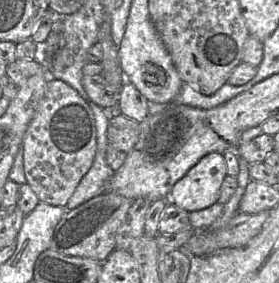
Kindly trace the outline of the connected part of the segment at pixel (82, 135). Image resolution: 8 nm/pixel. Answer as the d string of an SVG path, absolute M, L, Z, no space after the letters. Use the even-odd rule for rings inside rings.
M50 78L22 142L28 184L43 203L66 207L96 153L96 127L87 102L67 83Z

